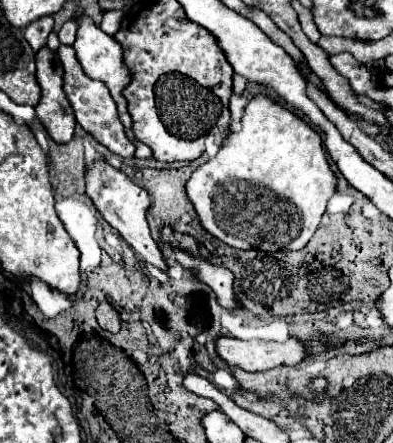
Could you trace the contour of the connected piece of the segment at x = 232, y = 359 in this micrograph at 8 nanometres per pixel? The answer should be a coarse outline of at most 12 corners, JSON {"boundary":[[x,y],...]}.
{"boundary":[[219,338],[227,366],[271,370],[309,356],[299,338],[287,342]]}

